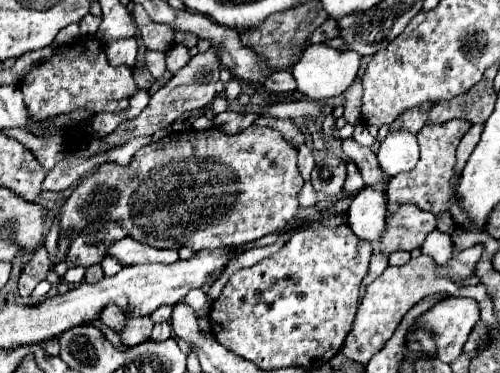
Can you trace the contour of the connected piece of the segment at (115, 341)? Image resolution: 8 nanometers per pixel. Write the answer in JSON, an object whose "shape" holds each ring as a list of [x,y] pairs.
{"shape":[[[99,319],[95,320],[94,322],[91,322],[91,324],[96,326],[97,328],[100,328],[100,330],[104,332],[106,339],[108,339],[114,345],[114,347],[122,350],[127,350],[129,348],[128,346],[122,344],[118,334],[114,333],[110,328],[104,325]]]}

